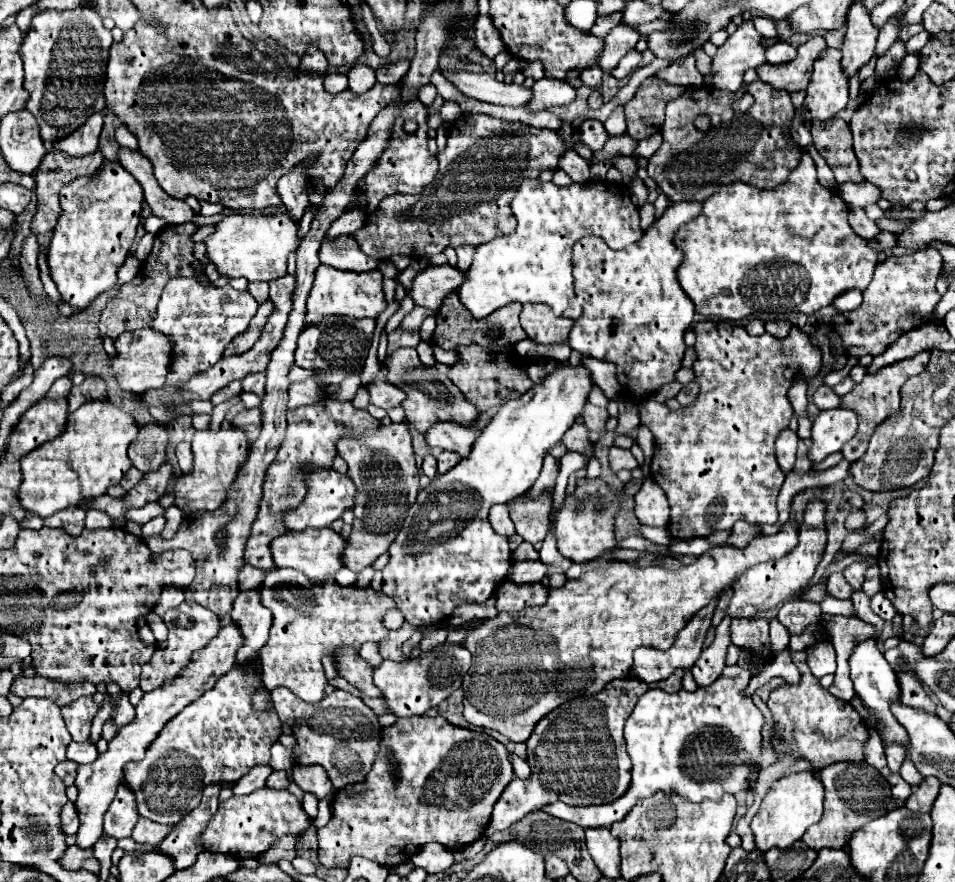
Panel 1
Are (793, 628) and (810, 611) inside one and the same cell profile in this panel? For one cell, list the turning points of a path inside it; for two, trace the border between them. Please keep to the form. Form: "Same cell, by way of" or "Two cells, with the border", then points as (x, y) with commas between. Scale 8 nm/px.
Same cell, by way of (805, 622)

